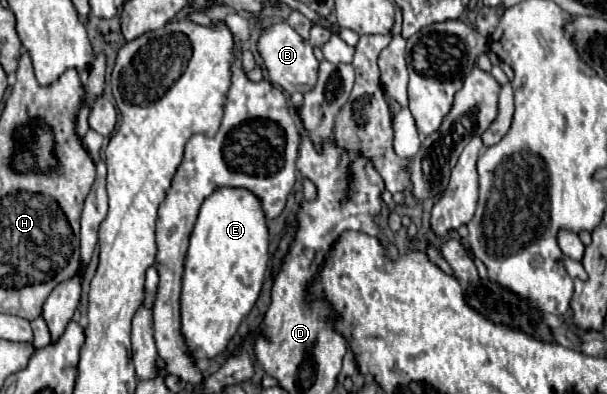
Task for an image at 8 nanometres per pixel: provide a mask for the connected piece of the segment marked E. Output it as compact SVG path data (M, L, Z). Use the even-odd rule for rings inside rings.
M233 187L207 197L191 233L181 291L181 335L195 361L225 353L259 297L267 261L269 233L259 199L247 189Z

